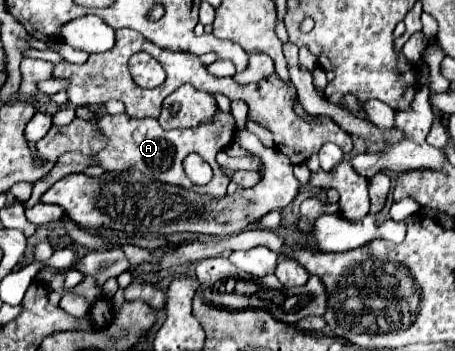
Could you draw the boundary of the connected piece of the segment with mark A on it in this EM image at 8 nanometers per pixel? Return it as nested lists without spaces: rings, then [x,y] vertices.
[[[218,112],[214,122],[198,126],[198,128],[186,128],[186,130],[164,130],[156,118],[128,118],[126,114],[102,114],[98,118],[98,128],[102,132],[102,136],[108,138],[108,146],[104,150],[100,150],[94,156],[82,156],[80,152],[66,152],[58,158],[56,166],[46,174],[44,180],[38,180],[34,184],[34,192],[32,198],[24,204],[24,206],[34,206],[40,202],[40,196],[60,178],[74,174],[74,172],[82,172],[86,166],[102,166],[104,170],[128,170],[128,168],[136,168],[144,174],[148,174],[148,178],[156,178],[160,182],[168,182],[168,184],[176,184],[182,188],[194,188],[193,183],[189,180],[182,168],[182,160],[190,154],[196,152],[200,154],[214,170],[212,180],[206,185],[206,193],[212,196],[224,196],[226,194],[226,186],[230,182],[230,178],[224,174],[224,170],[218,166],[218,162],[214,160],[216,154],[220,150],[224,150],[236,134],[236,124],[232,114],[224,114]]]

